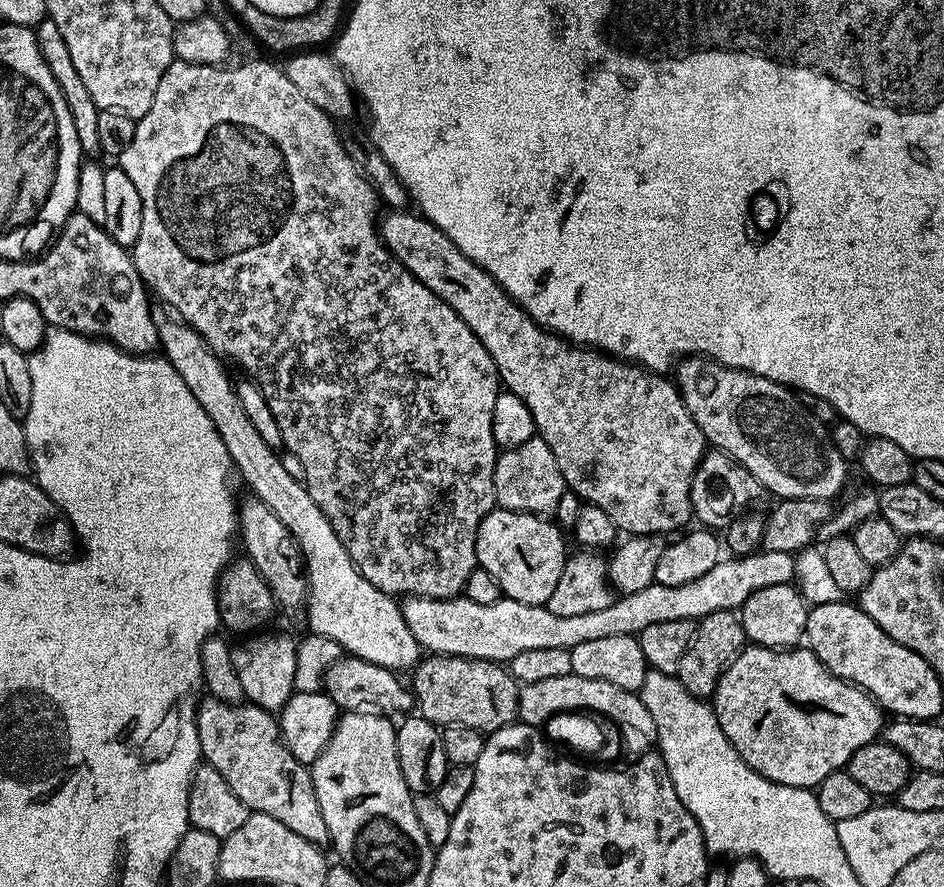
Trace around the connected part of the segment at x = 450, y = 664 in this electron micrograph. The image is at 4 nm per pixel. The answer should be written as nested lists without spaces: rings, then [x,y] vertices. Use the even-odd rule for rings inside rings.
[[[432,654],[421,659],[411,676],[414,704],[416,700],[420,707],[417,708],[419,715],[431,724],[474,726],[474,730],[487,734],[497,732],[517,719],[520,688],[509,669],[499,663],[491,660],[467,660],[464,656]]]

